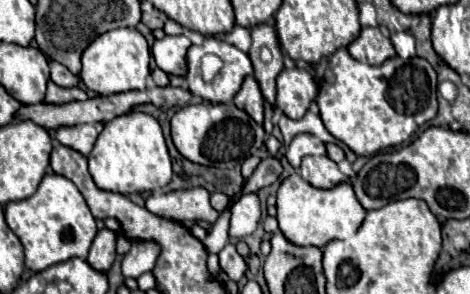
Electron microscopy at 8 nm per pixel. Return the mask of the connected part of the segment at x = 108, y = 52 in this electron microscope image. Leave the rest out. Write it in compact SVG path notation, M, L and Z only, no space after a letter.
M116 28L100 34L82 54L80 78L88 90L110 96L128 90L144 90L150 76L150 48L146 38L136 28Z

